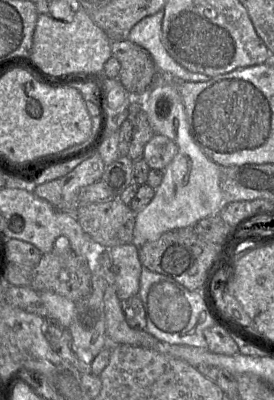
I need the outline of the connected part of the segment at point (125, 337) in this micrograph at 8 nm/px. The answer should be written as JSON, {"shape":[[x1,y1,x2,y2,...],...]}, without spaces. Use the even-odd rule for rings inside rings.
{"shape":[[107,284,103,302,109,345,131,345,143,348,157,346,159,340,156,337,145,330,133,329,129,326,115,286]]}

